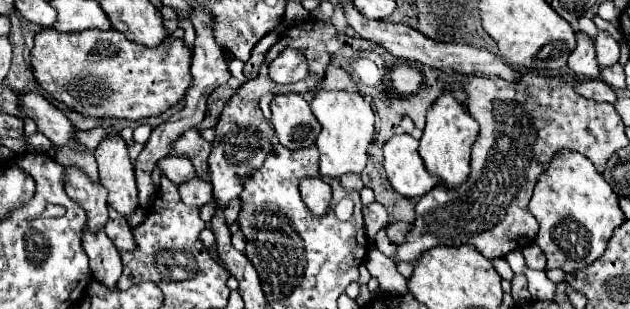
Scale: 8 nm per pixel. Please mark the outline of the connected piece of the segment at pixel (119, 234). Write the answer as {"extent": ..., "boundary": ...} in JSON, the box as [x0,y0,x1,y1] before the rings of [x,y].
{"extent":[105,207,133,251],"boundary":[[[109,207],[109,221],[105,225],[107,237],[115,243],[119,251],[131,251],[133,249],[133,233],[129,223],[125,221],[123,215],[119,215],[115,209]]]}

